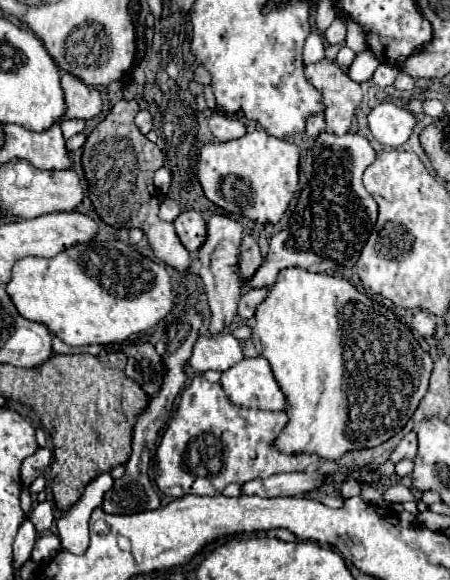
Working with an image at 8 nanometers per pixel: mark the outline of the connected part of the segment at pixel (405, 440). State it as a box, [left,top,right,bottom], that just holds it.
[390,431,418,463]

